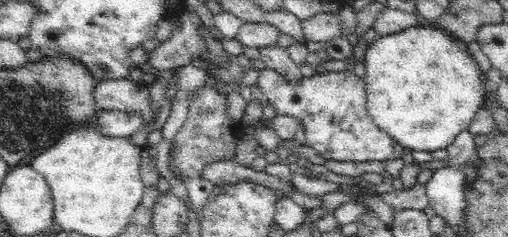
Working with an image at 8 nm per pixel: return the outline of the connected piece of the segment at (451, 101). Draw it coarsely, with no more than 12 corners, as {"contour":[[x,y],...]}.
{"contour":[[421,23],[362,61],[369,116],[447,149],[484,107],[476,62]]}

